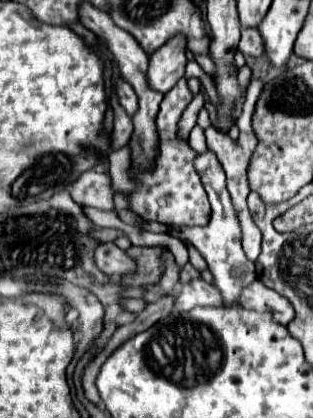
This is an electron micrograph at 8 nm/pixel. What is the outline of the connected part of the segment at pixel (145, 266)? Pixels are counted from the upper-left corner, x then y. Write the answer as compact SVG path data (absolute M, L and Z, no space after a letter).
M132 246L128 250L128 254L138 262L138 272L130 274L130 276L124 276L122 282L126 286L156 284L164 274L164 264L162 264L162 254L164 252L166 252L166 248L162 248L162 246L152 246L152 248Z

